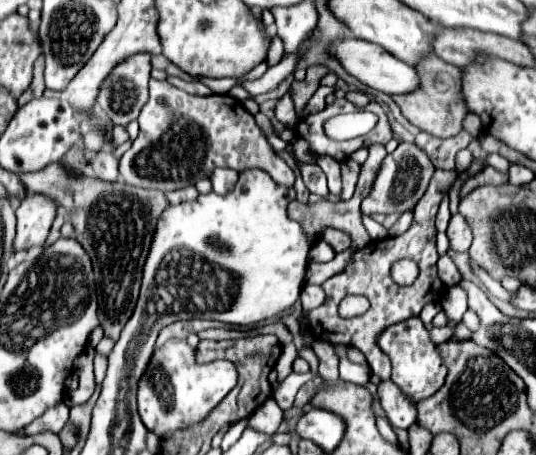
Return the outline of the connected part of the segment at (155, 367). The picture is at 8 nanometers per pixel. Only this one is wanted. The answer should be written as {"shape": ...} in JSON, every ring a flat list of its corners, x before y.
{"shape":[[169,341,161,349,155,349,147,373,139,381,139,415,145,427,159,437,203,421,207,413,219,405,219,401,235,387,237,369,231,361,213,361,199,365,195,361,195,349,185,341]]}

